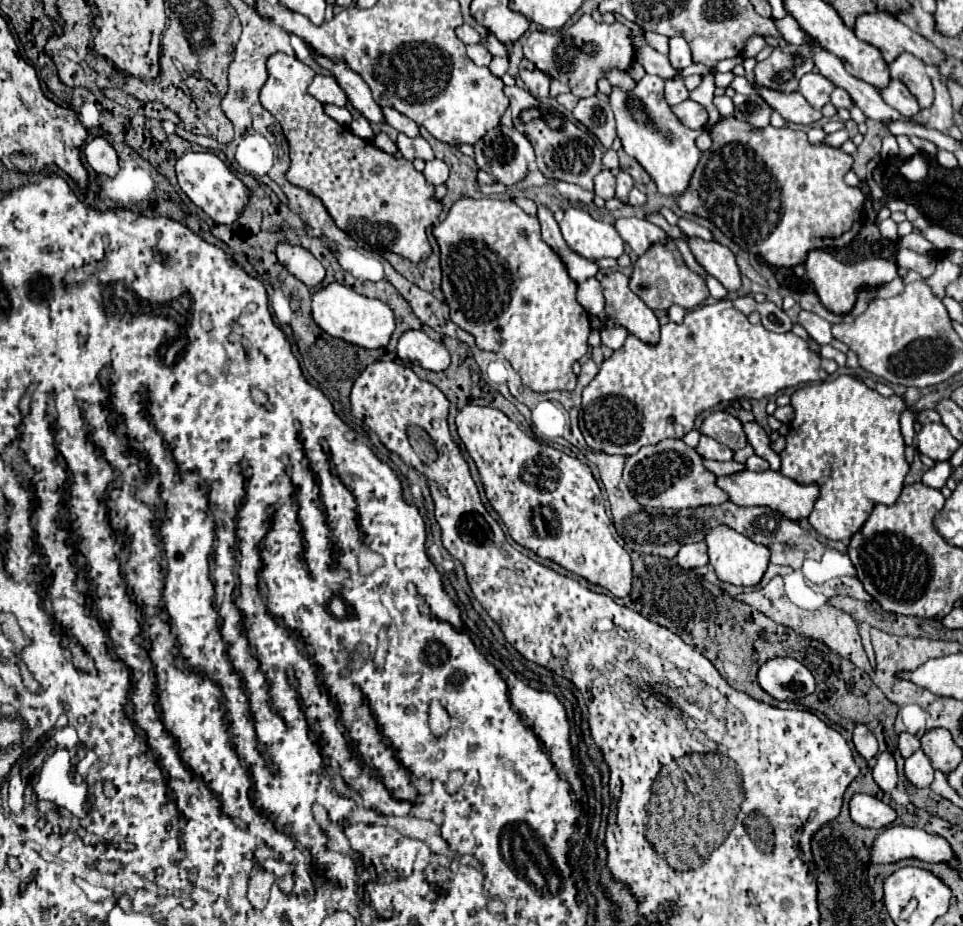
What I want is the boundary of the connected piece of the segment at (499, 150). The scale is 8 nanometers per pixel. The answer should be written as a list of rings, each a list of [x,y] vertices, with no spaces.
[[[498,126],[474,144],[476,164],[504,186],[512,186],[526,178],[534,150],[526,136],[516,128]]]

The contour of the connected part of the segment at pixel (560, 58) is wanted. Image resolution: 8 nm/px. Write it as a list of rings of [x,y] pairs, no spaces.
[[[584,14],[572,26],[564,26],[556,32],[532,32],[524,44],[524,56],[538,70],[566,84],[572,94],[576,94],[578,98],[586,98],[598,92],[598,80],[606,78],[608,70],[612,68],[622,72],[630,70],[632,62],[636,60],[634,56],[636,36],[644,36],[644,30],[634,30],[620,22],[598,24],[590,14]]]

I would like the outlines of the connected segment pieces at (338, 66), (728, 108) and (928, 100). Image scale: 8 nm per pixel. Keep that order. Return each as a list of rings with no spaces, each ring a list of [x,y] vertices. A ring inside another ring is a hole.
[[[310,52],[312,58],[326,70],[332,72],[332,76],[338,80],[338,86],[346,92],[350,104],[362,112],[362,116],[370,122],[384,122],[382,110],[380,106],[374,102],[368,84],[356,74],[350,72],[350,68],[346,68],[346,62],[338,62],[338,60],[330,60],[328,56],[318,56],[318,52]]]
[[[726,94],[724,96],[716,96],[714,98],[714,106],[718,108],[720,116],[732,116],[732,112],[734,112],[734,104]]]
[[[902,52],[894,62],[890,62],[890,74],[892,78],[908,86],[908,90],[916,96],[920,108],[932,106],[934,88],[926,74],[926,64],[922,60],[918,60],[914,54]]]

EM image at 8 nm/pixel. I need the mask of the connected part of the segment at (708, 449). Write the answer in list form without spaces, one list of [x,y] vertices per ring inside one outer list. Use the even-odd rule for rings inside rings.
[[[704,434],[700,436],[700,442],[698,442],[696,450],[698,450],[700,456],[710,458],[710,460],[732,460],[734,458],[734,452],[730,448],[726,448],[718,440],[714,440],[710,436],[704,436]]]

